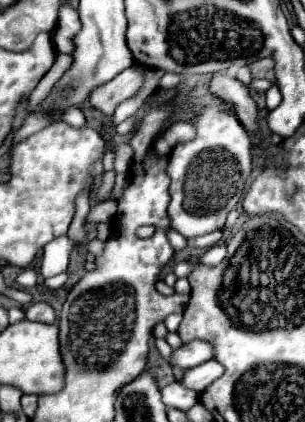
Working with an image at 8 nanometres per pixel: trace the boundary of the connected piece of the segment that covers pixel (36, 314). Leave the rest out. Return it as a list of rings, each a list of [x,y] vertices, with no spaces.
[[[36,302],[30,304],[26,310],[28,320],[40,320],[40,322],[56,322],[56,312],[48,302]]]

